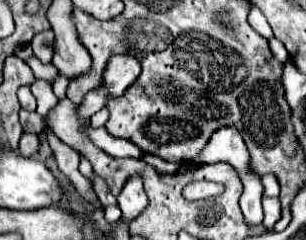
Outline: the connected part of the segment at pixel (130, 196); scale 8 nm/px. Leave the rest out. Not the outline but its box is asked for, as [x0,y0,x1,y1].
[117,176,147,222]

